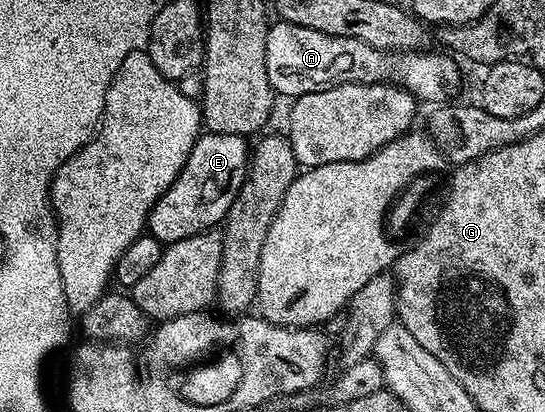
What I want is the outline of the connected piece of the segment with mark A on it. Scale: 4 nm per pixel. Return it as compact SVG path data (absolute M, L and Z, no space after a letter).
M277 21L267 33L267 81L271 81L278 96L289 95L288 97L331 89L344 83L392 83L410 91L418 101L426 99L432 105L441 105L452 100L449 98L460 89L461 71L457 68L458 60L452 54L429 50L380 51L367 45L367 41L355 41L355 37L335 37L319 33L319 29L307 29L303 25Z

